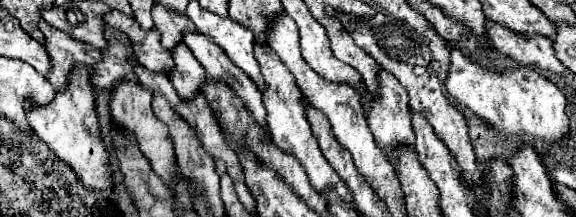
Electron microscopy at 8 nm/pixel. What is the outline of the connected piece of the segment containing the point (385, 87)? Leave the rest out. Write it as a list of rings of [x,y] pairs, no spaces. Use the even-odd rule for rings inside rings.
[[[382,71],[380,73],[380,97],[372,97],[368,105],[368,127],[376,139],[376,145],[386,153],[390,165],[396,169],[400,151],[402,149],[414,149],[416,145],[416,135],[412,129],[412,113],[408,105],[408,93],[406,89],[392,77],[392,73]]]

